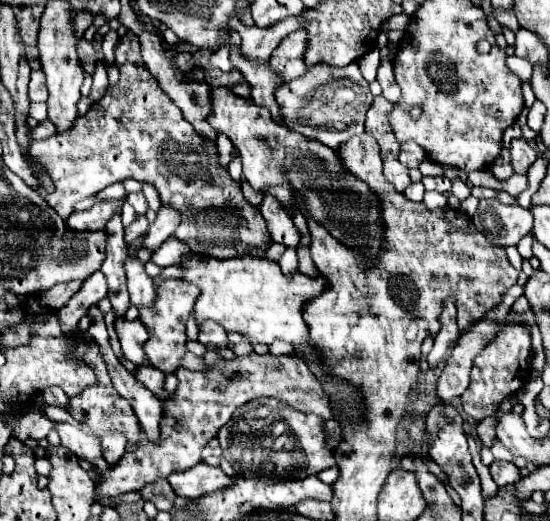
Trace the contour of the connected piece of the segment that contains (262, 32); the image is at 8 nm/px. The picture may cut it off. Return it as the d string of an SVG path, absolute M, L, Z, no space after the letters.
M237 17L229 19L231 27L241 35L241 53L249 57L251 61L269 61L273 49L277 43L289 35L291 31L299 29L299 17L287 17L281 23L269 27L269 29L259 29L259 27L245 27L237 21Z

